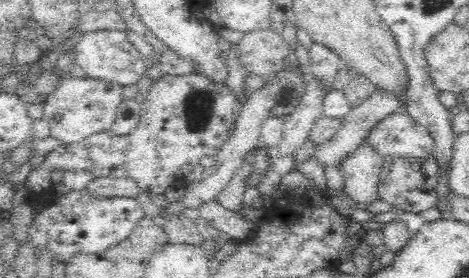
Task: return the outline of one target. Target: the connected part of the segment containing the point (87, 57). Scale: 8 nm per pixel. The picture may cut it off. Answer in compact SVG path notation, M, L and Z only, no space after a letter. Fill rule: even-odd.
M99 30L82 34L76 44L73 56L74 63L87 74L87 78L114 82L118 85L132 86L146 75L148 61L139 53L138 45L130 33L119 30Z

